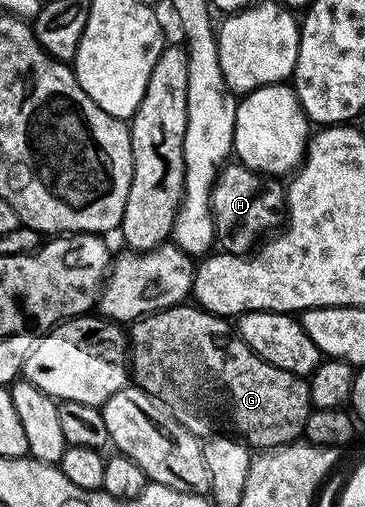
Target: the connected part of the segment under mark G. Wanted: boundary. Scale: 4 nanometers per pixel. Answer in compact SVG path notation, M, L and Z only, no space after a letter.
M194 303L159 309L133 322L128 329L128 369L133 384L162 404L189 433L200 439L209 438L221 421L227 421L246 445L258 451L274 449L295 440L305 430L312 408L310 386L303 378L257 357L227 318L207 313Z

